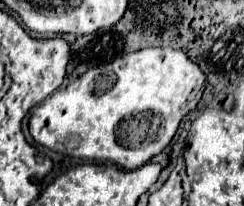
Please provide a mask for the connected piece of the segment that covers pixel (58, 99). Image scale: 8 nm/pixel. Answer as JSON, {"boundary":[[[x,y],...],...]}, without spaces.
{"boundary":[[[144,48],[104,66],[90,68],[72,84],[48,96],[30,114],[30,136],[36,144],[56,152],[60,150],[60,154],[64,156],[90,162],[112,162],[126,170],[134,170],[170,144],[180,120],[200,102],[204,80],[206,78],[200,68],[184,52],[174,48]]]}

